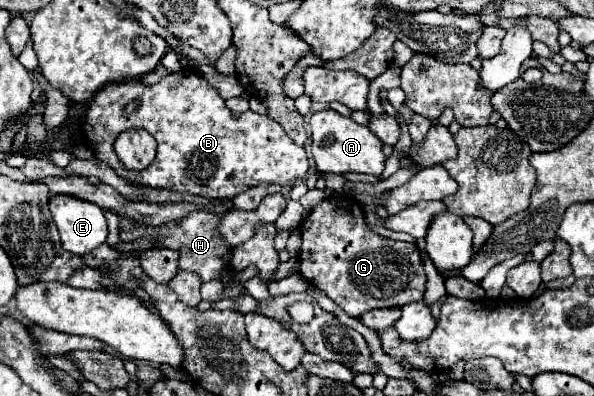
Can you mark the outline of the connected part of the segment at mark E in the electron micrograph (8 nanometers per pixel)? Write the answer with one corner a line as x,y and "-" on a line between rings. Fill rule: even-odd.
68,195
50,197
50,213
60,231
62,247
76,255
86,255
108,237
108,223
98,205

